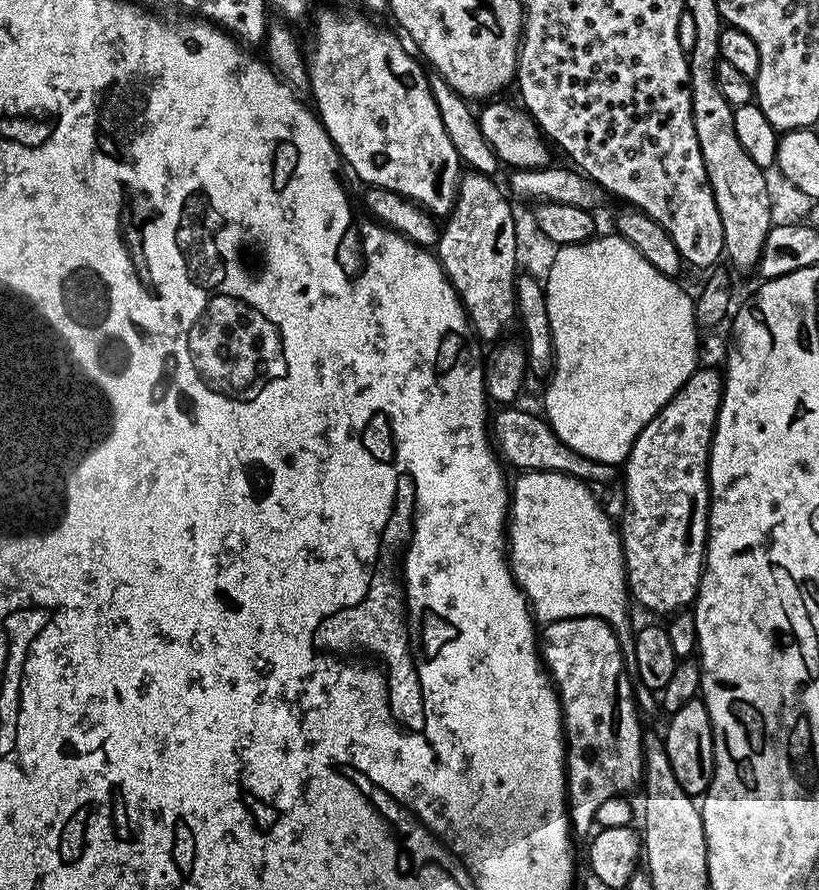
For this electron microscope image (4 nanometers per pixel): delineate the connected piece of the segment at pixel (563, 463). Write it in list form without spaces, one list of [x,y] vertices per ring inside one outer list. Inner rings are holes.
[[[504,406],[500,413],[493,415],[490,420],[490,439],[505,465],[520,468],[521,473],[526,472],[561,472],[567,476],[575,476],[577,480],[596,484],[617,483],[618,468],[615,464],[598,462],[570,450],[566,442],[556,437],[556,431],[548,425],[543,415],[535,416],[532,412],[523,412],[517,406]]]

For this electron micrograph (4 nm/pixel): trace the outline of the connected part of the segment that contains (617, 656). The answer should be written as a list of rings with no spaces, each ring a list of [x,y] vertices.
[[[579,616],[545,623],[538,636],[541,661],[560,698],[560,711],[564,714],[568,819],[577,837],[587,837],[593,831],[596,811],[602,802],[606,802],[606,798],[624,796],[642,780],[642,727],[640,716],[636,713],[636,700],[632,697],[634,680],[629,669],[628,672],[624,669],[626,652],[620,649],[620,644],[621,637],[597,616]]]

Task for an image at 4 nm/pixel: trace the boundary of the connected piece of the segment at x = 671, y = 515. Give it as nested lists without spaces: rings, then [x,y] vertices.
[[[697,367],[691,378],[674,394],[674,398],[661,412],[634,438],[632,449],[622,465],[622,484],[624,480],[624,496],[628,505],[624,508],[624,528],[622,524],[622,543],[624,545],[624,571],[628,573],[628,590],[633,601],[636,600],[644,608],[652,612],[668,612],[675,614],[687,609],[693,603],[700,589],[700,575],[704,572],[704,553],[708,547],[708,459],[712,449],[712,435],[716,433],[716,419],[720,413],[720,403],[724,397],[724,378],[719,367]]]

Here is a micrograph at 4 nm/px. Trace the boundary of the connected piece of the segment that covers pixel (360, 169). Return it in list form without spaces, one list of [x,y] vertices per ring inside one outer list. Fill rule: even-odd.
[[[336,8],[318,9],[316,17],[312,20],[312,49],[307,49],[306,52],[308,88],[310,93],[312,92],[313,100],[311,100],[311,103],[314,105],[314,111],[319,116],[326,134],[332,139],[337,152],[340,153],[341,161],[347,167],[348,164],[352,167],[353,174],[364,183],[364,186],[394,190],[408,200],[416,201],[420,207],[425,208],[433,216],[446,218],[456,207],[456,187],[460,185],[462,161],[459,154],[454,150],[454,142],[450,142],[450,134],[446,134],[446,126],[442,122],[436,99],[432,93],[429,73],[424,73],[425,65],[415,55],[412,57],[404,49],[405,41],[399,35],[397,36],[392,32],[387,32],[384,28],[379,28],[374,21],[367,20],[364,16],[343,16]]]

